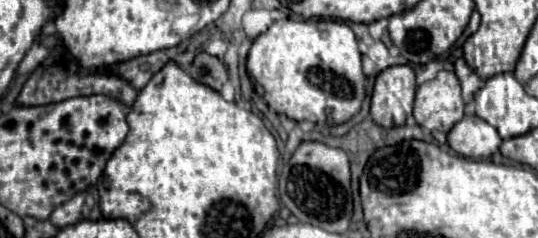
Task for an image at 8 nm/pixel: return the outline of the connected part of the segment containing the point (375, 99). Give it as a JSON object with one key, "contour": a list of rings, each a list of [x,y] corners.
{"contour":[[[408,64],[382,70],[376,76],[372,92],[370,114],[374,122],[384,128],[402,126],[406,122],[406,116],[412,112],[414,90],[416,76]]]}

